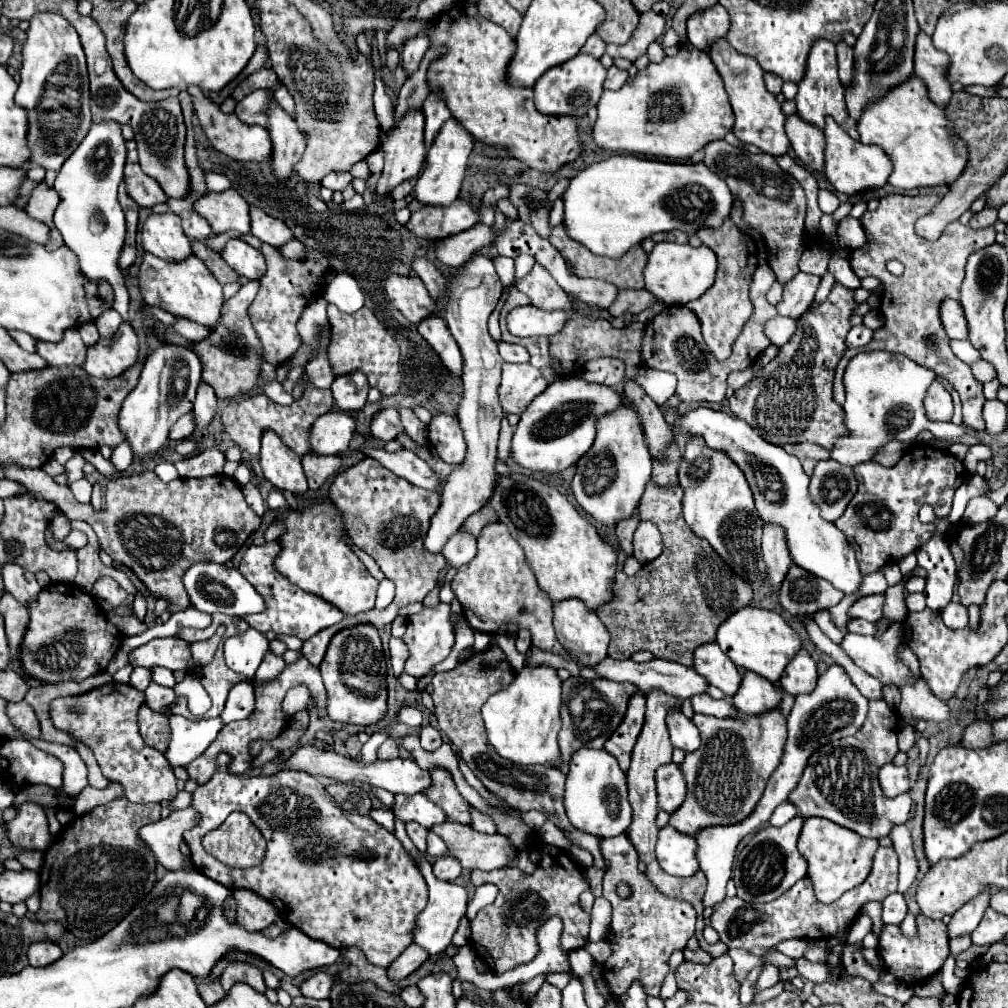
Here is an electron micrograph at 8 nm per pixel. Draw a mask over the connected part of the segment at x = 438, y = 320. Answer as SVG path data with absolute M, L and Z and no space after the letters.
M432 315L422 319L418 323L418 333L430 343L434 351L442 357L442 363L448 367L450 373L458 375L462 373L462 355L445 321L438 315Z

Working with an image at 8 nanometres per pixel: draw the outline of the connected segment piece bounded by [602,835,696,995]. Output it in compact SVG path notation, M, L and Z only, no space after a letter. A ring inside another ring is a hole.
M626 835L602 841L602 855L610 861L610 867L604 873L604 897L612 903L612 927L610 927L610 949L612 955L604 963L602 977L610 987L612 995L624 995L632 979L638 979L646 985L650 995L658 995L660 987L670 971L668 959L672 951L683 950L694 935L696 913L686 901L674 901L662 897L646 881L646 875L638 871L638 855L634 845L630 845ZM626 883L630 887L630 897L618 897L616 887Z

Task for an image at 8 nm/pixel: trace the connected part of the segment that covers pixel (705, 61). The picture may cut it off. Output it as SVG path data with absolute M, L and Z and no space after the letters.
M694 45L680 47L676 57L650 63L618 91L604 91L598 101L594 141L600 149L650 157L690 159L706 143L724 139L734 127L734 113L724 81L710 55Z

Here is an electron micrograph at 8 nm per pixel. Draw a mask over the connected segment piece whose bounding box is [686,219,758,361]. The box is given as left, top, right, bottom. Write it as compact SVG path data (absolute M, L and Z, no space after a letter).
M726 219L720 229L698 229L696 235L706 247L710 247L716 253L718 271L716 271L714 285L696 301L686 303L686 307L690 307L700 319L707 351L718 361L724 361L730 357L732 345L736 337L740 335L744 321L748 321L748 317L752 315L748 285L752 281L752 273L758 263L758 257L756 257L758 247L756 247L756 241L752 237L746 237L746 233L742 233L730 219Z

